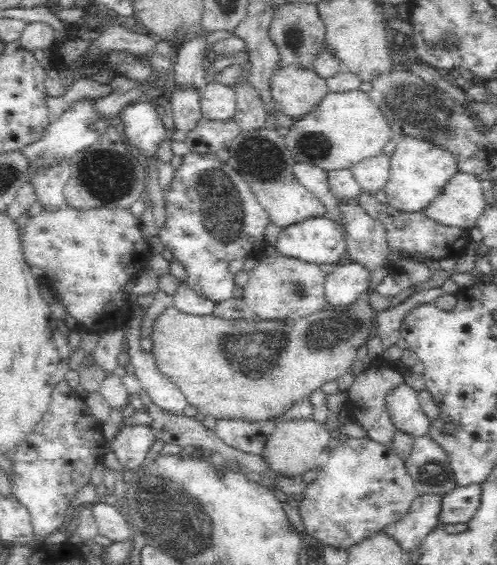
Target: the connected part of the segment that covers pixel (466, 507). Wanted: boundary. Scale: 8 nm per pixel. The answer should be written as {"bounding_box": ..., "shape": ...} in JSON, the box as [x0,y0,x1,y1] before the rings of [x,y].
{"bounding_box":[440,483,481,524],"shape":[[[481,483],[457,486],[451,493],[444,494],[440,520],[448,524],[469,523],[481,503]]]}

